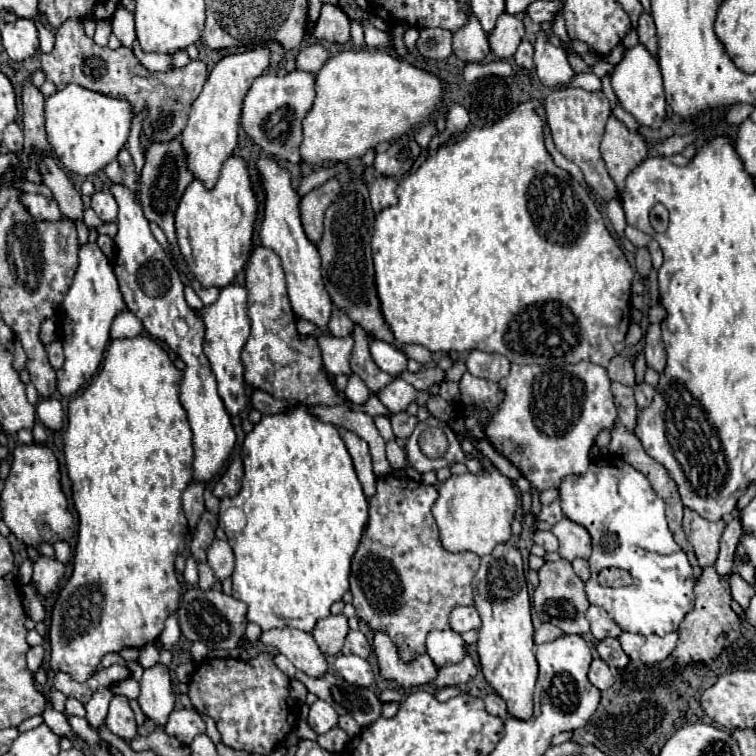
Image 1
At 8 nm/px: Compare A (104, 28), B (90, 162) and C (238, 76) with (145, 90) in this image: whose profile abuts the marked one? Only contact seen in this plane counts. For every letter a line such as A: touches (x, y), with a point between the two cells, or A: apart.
A: touches (98, 44)
B: touches (101, 94)
C: touches (193, 102)

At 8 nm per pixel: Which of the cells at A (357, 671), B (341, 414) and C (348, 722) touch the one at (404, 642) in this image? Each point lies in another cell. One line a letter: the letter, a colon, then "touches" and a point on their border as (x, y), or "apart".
A: apart
B: touches (385, 475)
C: apart

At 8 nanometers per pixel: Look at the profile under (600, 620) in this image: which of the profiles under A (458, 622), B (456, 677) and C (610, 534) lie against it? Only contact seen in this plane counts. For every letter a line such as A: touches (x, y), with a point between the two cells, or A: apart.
A: apart
B: apart
C: touches (609, 616)

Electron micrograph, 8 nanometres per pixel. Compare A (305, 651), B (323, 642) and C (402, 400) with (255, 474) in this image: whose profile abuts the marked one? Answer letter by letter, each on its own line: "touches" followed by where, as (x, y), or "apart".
A: touches (287, 627)
B: touches (318, 620)
C: apart

